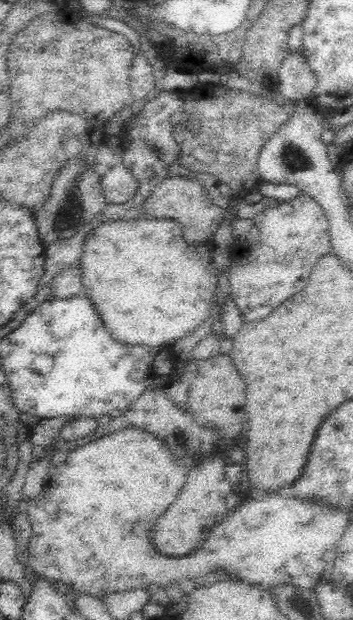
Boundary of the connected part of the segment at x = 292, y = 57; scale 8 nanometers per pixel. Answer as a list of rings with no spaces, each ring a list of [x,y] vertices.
[[[290,50],[279,68],[278,82],[274,85],[282,98],[293,102],[311,99],[317,83],[317,76],[311,71],[306,57]]]

